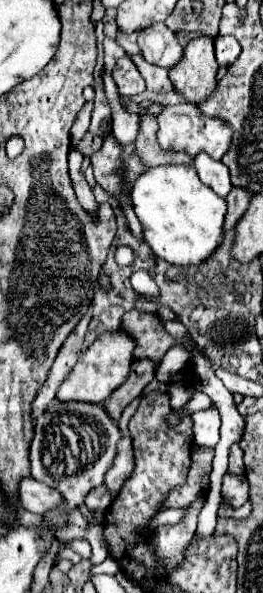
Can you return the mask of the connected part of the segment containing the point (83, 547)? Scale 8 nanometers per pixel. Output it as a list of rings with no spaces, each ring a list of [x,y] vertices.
[[[72,540],[61,542],[60,548],[73,548],[75,552],[79,552],[82,558],[89,559],[91,557],[91,547],[86,540]]]

